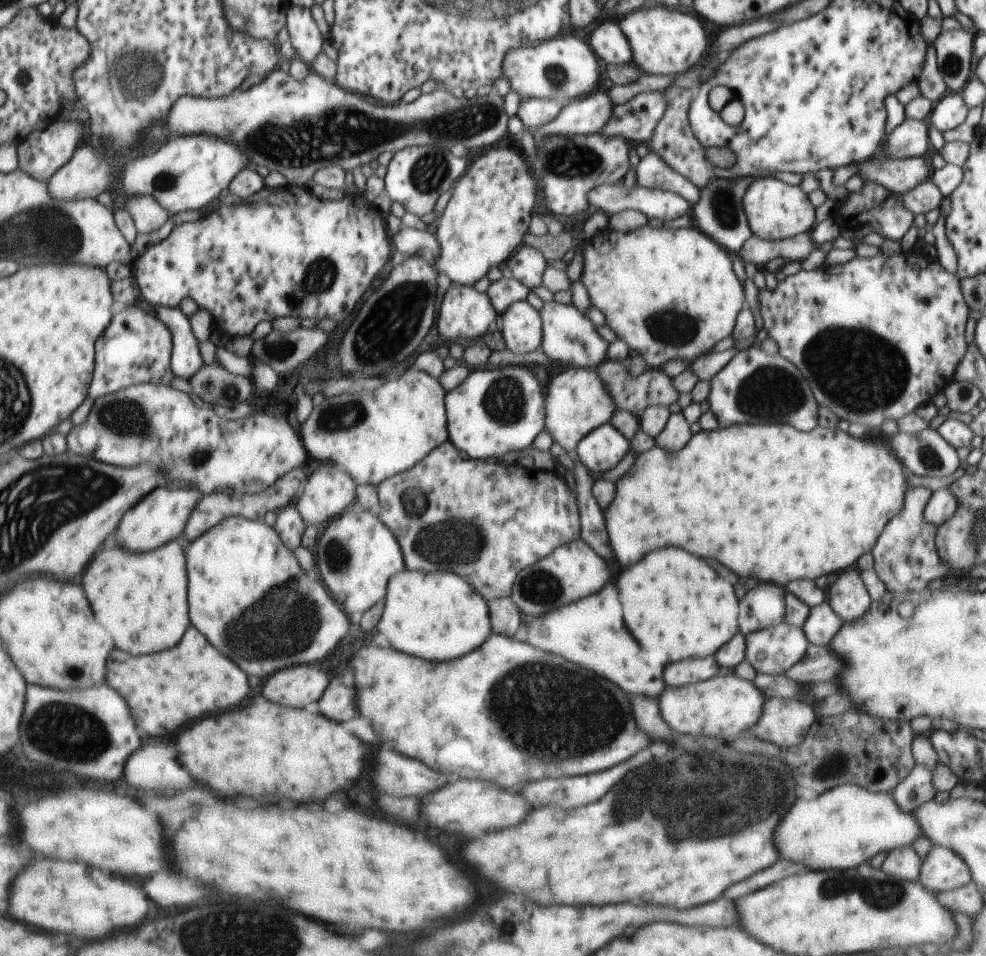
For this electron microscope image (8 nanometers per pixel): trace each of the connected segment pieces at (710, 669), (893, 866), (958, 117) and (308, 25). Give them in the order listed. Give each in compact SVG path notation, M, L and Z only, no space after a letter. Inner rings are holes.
M713 656L693 657L677 664L665 664L661 675L666 687L684 687L713 678L719 667Z
M903 846L901 848L893 848L887 852L886 857L879 870L895 880L907 880L907 882L915 882L920 875L921 860L915 854L913 848Z
M959 93L947 94L933 104L926 123L942 133L961 124L965 120L967 111L968 108Z
M290 3L285 20L287 20L285 28L295 55L312 66L323 52L325 44L323 32L317 20L313 18L312 9Z

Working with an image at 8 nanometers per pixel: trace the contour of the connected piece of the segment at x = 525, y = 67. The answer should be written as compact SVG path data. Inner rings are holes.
M575 34L557 35L543 44L509 48L503 56L503 78L508 80L509 90L516 92L520 99L551 99L564 107L575 98L583 98L581 94L591 94L591 88L599 78L595 55L585 38Z

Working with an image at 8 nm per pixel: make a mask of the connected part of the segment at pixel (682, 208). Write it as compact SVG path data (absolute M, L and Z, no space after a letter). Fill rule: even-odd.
M622 182L615 184L600 184L591 188L587 192L587 205L592 205L593 210L600 210L604 212L609 218L612 214L617 214L621 210L635 210L635 212L641 212L643 216L648 218L675 218L675 216L683 216L687 210L689 210L689 204L685 202L684 197L677 196L676 193L671 191L662 191L650 188L639 188L634 185L629 188L625 188Z

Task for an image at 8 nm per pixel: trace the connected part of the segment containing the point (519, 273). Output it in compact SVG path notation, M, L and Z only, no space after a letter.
M524 246L513 255L513 260L508 260L505 268L507 268L507 276L512 276L531 291L531 288L537 288L541 284L545 260L543 260L543 254L539 250Z

